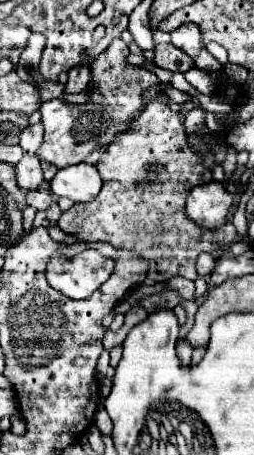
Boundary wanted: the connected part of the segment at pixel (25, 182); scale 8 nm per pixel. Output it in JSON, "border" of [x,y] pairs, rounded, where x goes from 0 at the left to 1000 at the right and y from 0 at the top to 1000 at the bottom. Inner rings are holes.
{"border":[[[91,345],[67,358],[67,402],[83,415],[161,415],[177,407],[161,354],[146,345]]]}

